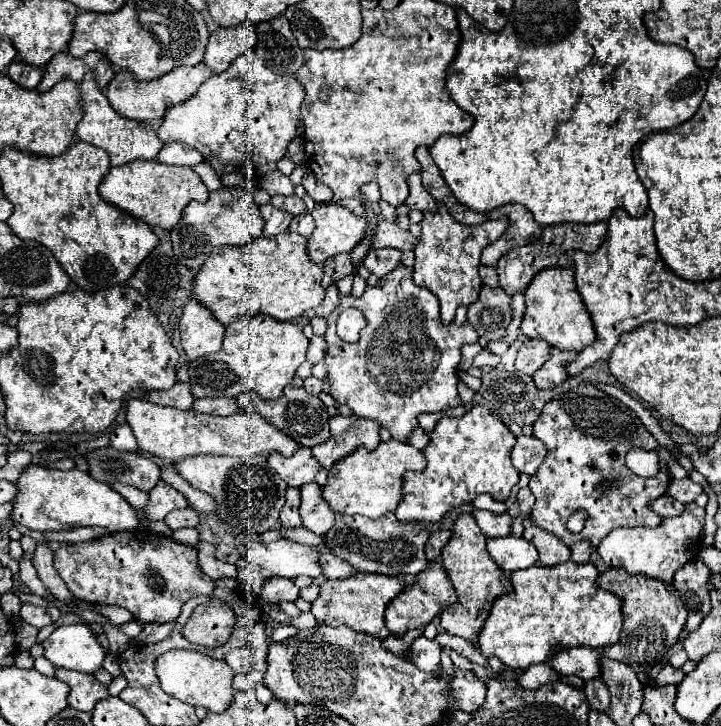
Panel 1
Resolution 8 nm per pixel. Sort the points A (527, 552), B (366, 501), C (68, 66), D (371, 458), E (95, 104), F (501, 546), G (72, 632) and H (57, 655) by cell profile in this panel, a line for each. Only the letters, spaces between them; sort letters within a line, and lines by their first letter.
A F
B D
C
E
G H

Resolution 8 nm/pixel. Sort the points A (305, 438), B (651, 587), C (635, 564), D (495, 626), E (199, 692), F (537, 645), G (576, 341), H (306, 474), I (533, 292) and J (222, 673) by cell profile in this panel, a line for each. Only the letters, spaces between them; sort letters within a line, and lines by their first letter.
A
B
C
D F
E J
G I
H

